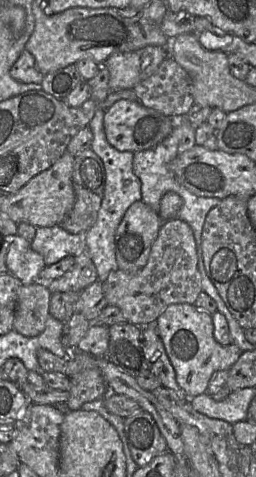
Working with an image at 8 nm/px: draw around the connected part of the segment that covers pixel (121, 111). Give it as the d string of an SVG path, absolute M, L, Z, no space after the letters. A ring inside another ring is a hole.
M120 99L105 110L104 132L107 141L119 151L142 151L155 147L173 130L174 119L145 107L140 101Z

